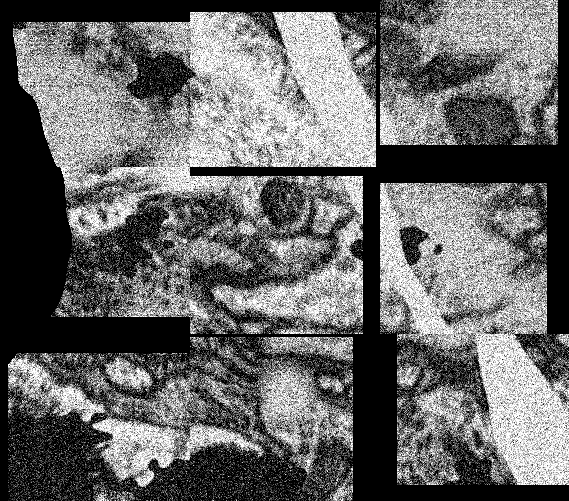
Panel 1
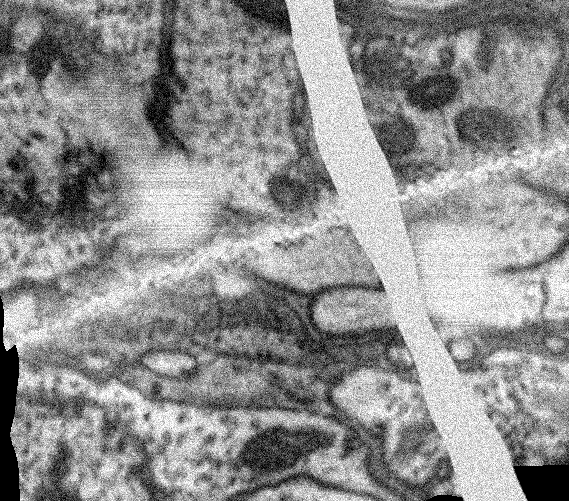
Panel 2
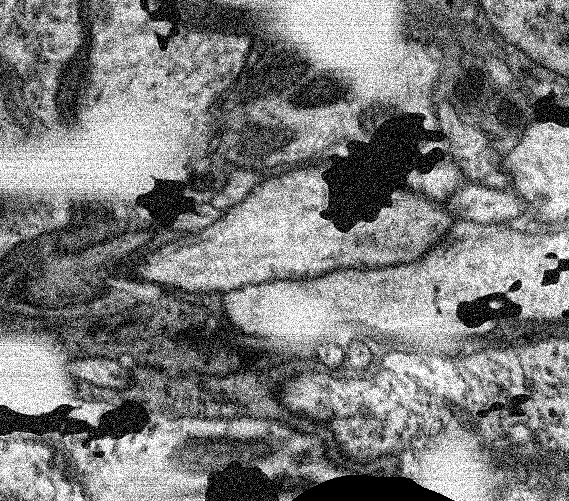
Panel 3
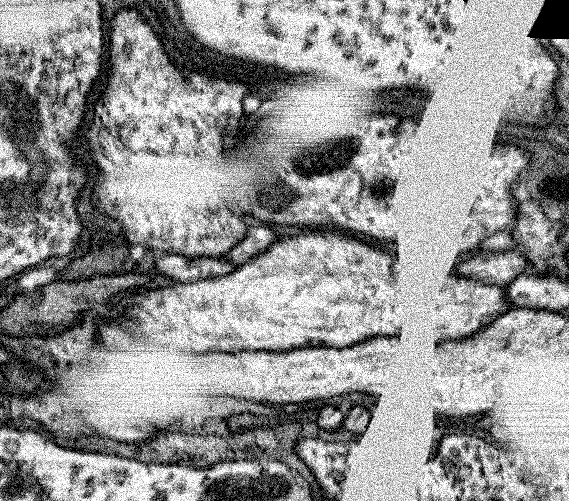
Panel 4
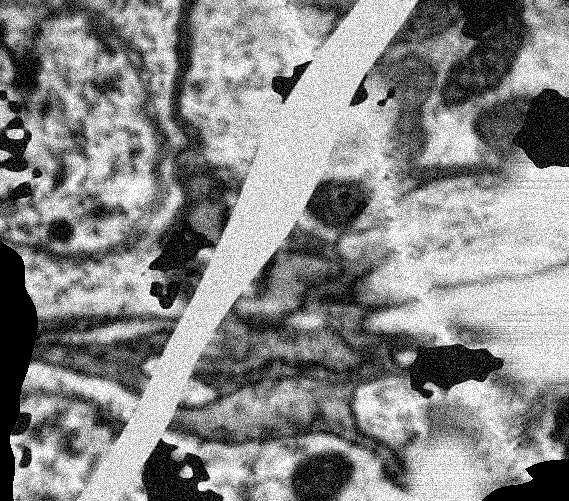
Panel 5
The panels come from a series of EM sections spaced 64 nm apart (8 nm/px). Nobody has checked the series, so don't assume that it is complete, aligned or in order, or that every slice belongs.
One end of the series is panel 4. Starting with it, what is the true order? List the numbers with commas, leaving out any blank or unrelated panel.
4, 3, 2, 1, 5

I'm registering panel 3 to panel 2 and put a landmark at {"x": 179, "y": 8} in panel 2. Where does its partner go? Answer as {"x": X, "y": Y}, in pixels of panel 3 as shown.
{"x": 105, "y": 10}

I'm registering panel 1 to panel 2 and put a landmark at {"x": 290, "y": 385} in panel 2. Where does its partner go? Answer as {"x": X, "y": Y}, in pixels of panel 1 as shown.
{"x": 229, "y": 404}

